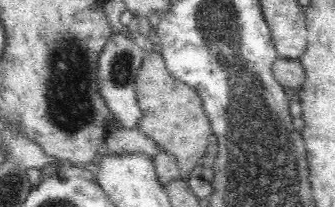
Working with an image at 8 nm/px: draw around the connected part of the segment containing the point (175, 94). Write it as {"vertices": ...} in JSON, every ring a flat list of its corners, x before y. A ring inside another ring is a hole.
{"vertices":[[155,51,149,52,143,58,143,64,136,76,136,97,139,105,140,117,134,126,139,132,142,132,149,140,152,140,161,151,170,154,177,163,179,179,188,181,191,178,191,172,195,166,202,164,203,155,209,146,208,136,211,134,209,122,205,113,203,113,199,97,193,88,189,88,182,82,177,82,168,72,165,66,164,58]]}

